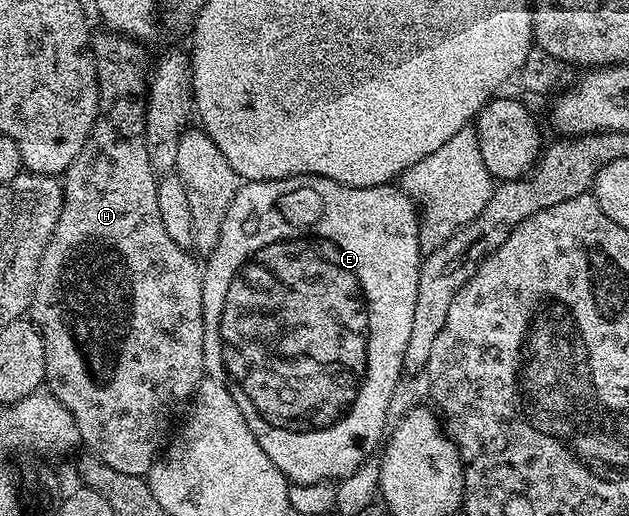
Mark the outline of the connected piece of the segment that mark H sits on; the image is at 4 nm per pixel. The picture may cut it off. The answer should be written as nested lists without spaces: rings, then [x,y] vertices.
[[[105,33],[106,35],[95,34],[90,40],[90,49],[94,53],[94,68],[96,69],[96,77],[98,78],[98,116],[94,119],[94,128],[88,133],[88,137],[84,141],[84,145],[80,149],[80,153],[72,161],[72,165],[64,173],[64,182],[62,183],[62,212],[54,226],[52,237],[48,241],[48,245],[44,249],[44,257],[40,257],[40,269],[36,277],[36,289],[32,293],[32,301],[28,312],[29,318],[32,320],[44,341],[44,353],[46,354],[46,381],[45,386],[50,394],[54,395],[60,405],[64,405],[64,409],[68,409],[68,413],[72,413],[72,417],[78,426],[78,438],[84,444],[85,450],[89,454],[94,455],[100,461],[104,461],[104,465],[112,465],[112,469],[117,469],[119,473],[132,473],[133,475],[146,476],[150,472],[150,466],[160,458],[160,452],[163,450],[164,444],[167,442],[168,434],[166,430],[170,427],[170,407],[174,407],[177,403],[185,404],[187,400],[194,394],[194,390],[200,385],[200,381],[206,375],[206,366],[204,365],[204,301],[202,300],[202,273],[203,268],[200,263],[193,259],[195,256],[189,250],[180,245],[176,245],[176,241],[172,241],[172,237],[168,237],[164,225],[160,221],[160,209],[156,202],[156,189],[158,188],[158,179],[156,172],[152,169],[152,165],[148,161],[148,145],[144,141],[144,129],[146,128],[146,92],[148,90],[148,72],[151,70],[151,60],[146,60],[146,51],[141,42],[131,39],[128,35],[120,35],[117,33]]]

